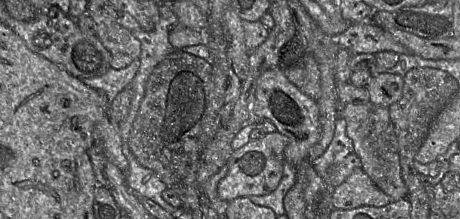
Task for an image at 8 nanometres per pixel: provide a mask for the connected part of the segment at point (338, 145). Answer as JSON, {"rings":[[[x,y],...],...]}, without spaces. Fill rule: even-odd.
{"rings":[[[344,118],[336,119],[333,139],[326,151],[313,162],[313,167],[322,180],[332,187],[337,187],[344,182],[355,168],[361,168],[361,161],[354,151],[352,140],[346,133]]]}

